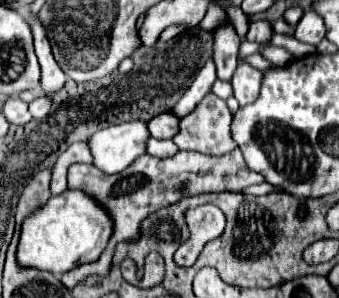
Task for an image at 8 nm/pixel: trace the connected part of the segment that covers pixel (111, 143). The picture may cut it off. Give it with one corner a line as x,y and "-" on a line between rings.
143,119
101,129
87,141
93,151
93,165
109,175
127,169
147,151
149,137
147,121

